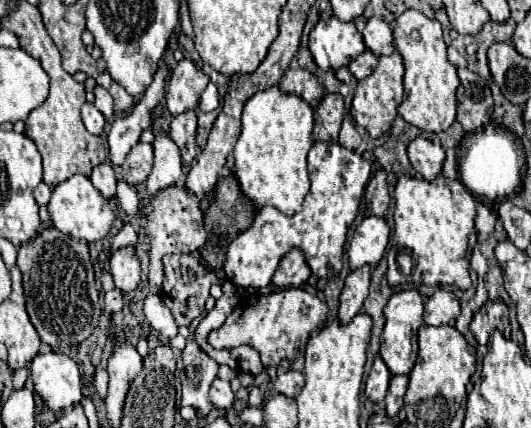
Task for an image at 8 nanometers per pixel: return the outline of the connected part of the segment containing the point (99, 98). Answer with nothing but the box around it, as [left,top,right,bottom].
[95,87,114,121]

